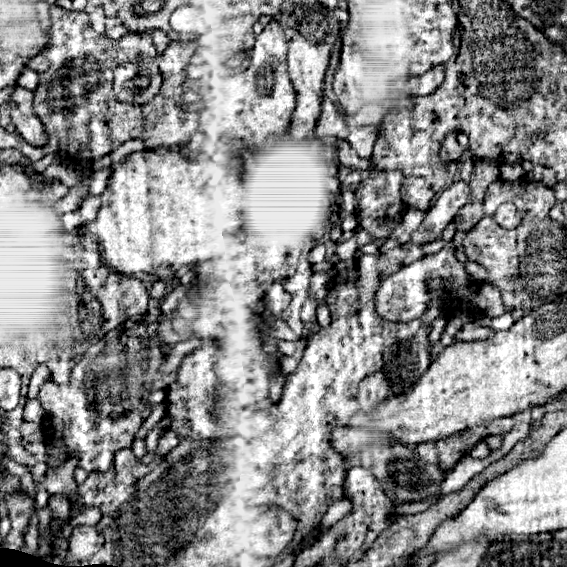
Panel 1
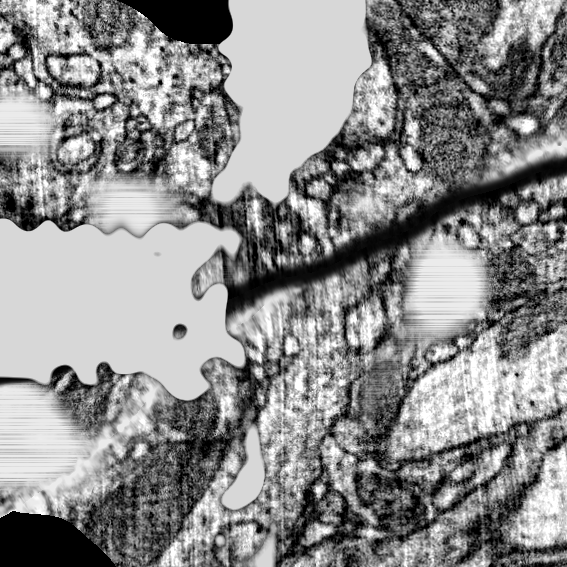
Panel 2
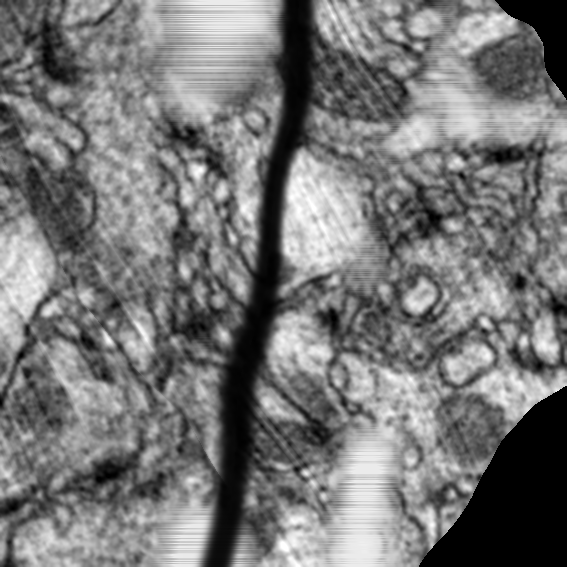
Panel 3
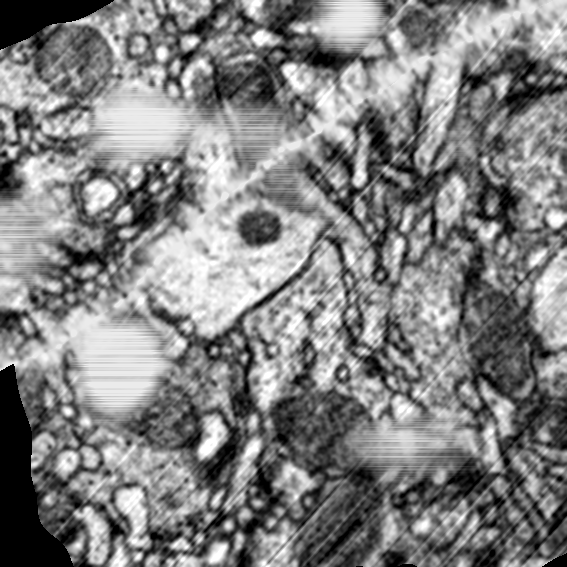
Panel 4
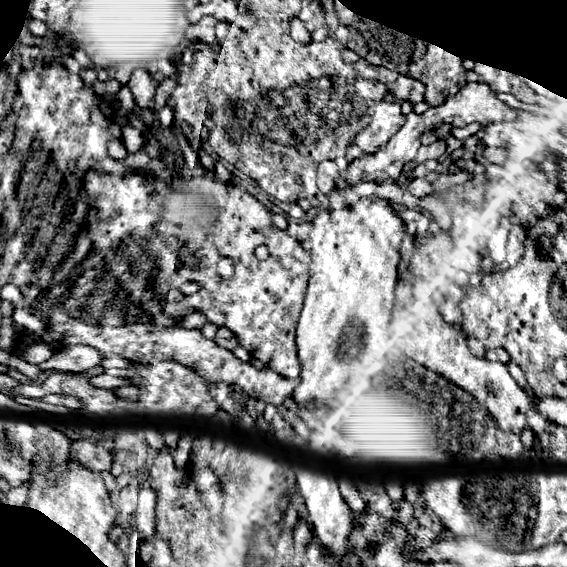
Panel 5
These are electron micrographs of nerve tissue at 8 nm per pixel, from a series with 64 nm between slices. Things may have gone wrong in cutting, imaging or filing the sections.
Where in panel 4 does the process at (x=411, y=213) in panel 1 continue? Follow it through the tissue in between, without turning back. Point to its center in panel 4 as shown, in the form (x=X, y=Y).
(x=422, y=236)

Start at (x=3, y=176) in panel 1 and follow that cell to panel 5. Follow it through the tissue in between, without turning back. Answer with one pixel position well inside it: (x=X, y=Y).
(x=401, y=87)

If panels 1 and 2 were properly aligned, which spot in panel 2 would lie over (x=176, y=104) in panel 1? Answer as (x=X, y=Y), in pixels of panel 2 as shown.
(x=115, y=162)

